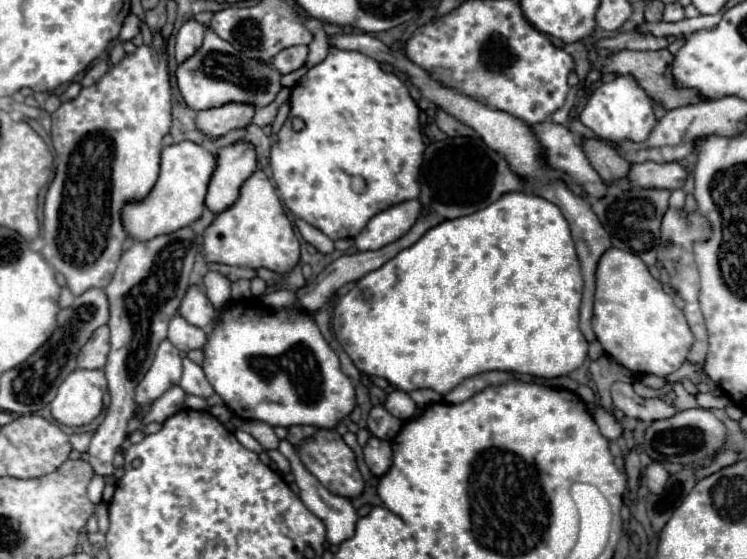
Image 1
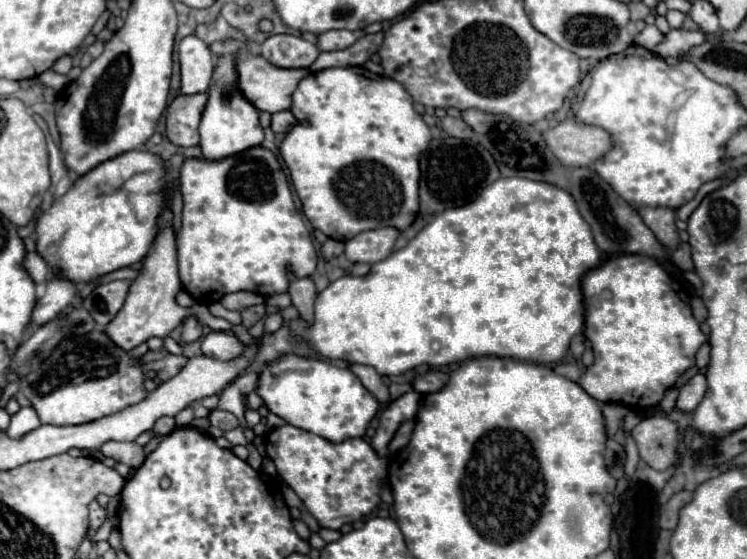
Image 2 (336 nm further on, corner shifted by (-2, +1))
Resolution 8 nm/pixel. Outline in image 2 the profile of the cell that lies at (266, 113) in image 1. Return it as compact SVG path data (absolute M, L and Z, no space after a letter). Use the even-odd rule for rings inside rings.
M279 111L271 119L271 129L275 133L289 133L295 123L297 123L297 119L295 119L295 115L291 111Z

